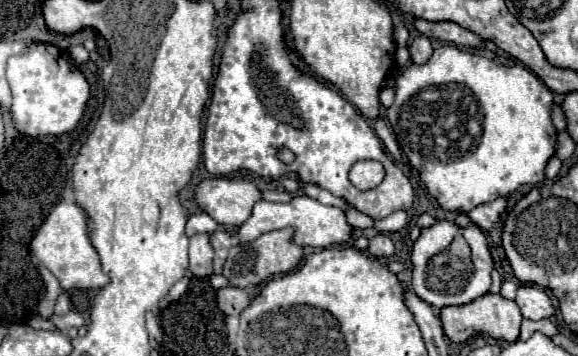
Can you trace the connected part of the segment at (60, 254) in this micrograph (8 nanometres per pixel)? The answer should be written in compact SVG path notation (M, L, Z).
M59 202L45 222L37 228L37 232L31 238L31 254L59 280L63 294L57 298L55 314L67 314L69 312L69 292L71 290L97 290L103 288L109 282L109 276L103 274L101 262L97 252L93 250L89 236L87 236L87 216L81 210L81 206L73 202Z

